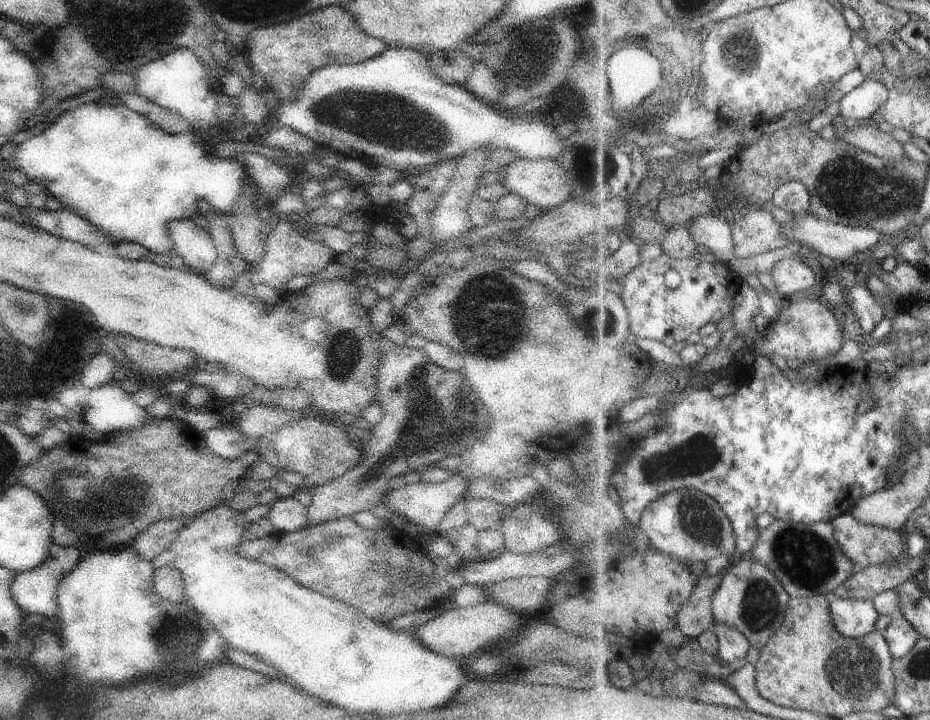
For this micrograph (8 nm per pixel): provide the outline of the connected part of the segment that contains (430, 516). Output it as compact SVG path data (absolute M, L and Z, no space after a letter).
M453 471L446 482L440 484L428 484L424 481L405 485L404 488L396 488L390 492L389 503L400 514L404 514L412 524L418 524L428 530L438 530L438 526L448 510L462 498L468 496L467 480L457 471Z

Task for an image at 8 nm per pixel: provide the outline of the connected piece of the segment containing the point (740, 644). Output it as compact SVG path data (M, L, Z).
M716 623L715 629L718 633L720 644L717 660L720 660L723 664L728 664L748 656L753 644L740 628L734 628L730 624Z

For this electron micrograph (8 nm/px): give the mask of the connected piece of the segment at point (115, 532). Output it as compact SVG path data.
M151 418L150 422L148 422L148 426L144 426L144 428L140 428L140 430L112 432L112 434L107 434L100 442L90 441L84 436L71 435L66 442L45 451L36 462L26 464L26 466L22 468L19 482L38 493L40 498L46 503L46 506L48 506L48 510L50 510L50 514L53 518L53 544L74 546L74 548L78 548L80 554L92 552L92 550L106 552L106 550L118 550L118 548L130 546L130 544L133 544L134 540L136 540L136 537L142 534L142 531L146 530L148 526L152 526L154 522L158 522L158 520L168 520L168 518L188 518L191 520L200 516L200 514L204 514L206 510L212 510L214 506L218 506L218 504L223 501L223 488L232 481L237 483L241 482L242 479L248 476L250 470L259 459L260 453L258 452L258 448L250 444L247 451L240 458L226 460L225 458L214 454L214 452L208 448L203 433L198 432L186 421L174 418L165 418L164 420Z

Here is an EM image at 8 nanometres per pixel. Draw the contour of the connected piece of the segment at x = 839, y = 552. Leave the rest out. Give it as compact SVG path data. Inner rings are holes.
M773 519L762 536L753 544L752 556L764 562L780 578L793 597L812 597L835 592L860 567L846 554L836 538L833 522L797 523L784 519Z

